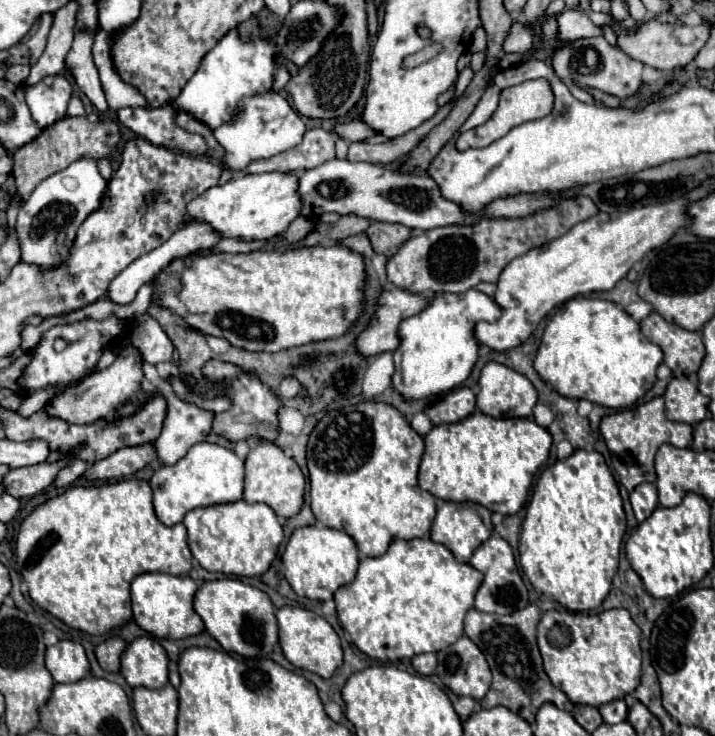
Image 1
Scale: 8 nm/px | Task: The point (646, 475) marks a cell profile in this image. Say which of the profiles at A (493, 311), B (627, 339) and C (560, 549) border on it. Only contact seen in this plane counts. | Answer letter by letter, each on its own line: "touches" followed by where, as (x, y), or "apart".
A: apart
B: touches (627, 407)
C: touches (610, 467)

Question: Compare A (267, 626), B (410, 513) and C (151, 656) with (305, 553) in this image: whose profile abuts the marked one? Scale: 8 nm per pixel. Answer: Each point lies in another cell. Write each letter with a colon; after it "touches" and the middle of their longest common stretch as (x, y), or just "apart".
A: apart
B: touches (345, 533)
C: apart

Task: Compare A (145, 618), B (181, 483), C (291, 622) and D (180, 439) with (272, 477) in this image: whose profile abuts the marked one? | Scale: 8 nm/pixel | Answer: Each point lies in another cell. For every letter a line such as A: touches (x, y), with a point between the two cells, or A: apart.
A: apart
B: touches (243, 480)
C: apart
D: apart

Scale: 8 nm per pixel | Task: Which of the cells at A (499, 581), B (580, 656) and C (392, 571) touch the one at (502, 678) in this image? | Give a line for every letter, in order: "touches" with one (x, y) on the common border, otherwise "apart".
A: touches (500, 613)
B: touches (543, 666)
C: touches (464, 619)

